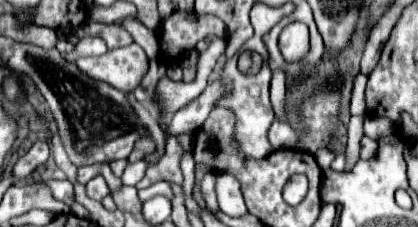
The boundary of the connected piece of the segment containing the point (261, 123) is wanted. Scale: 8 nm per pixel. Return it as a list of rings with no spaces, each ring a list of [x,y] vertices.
[[[234,57],[224,67],[224,81],[228,83],[230,89],[228,89],[228,97],[220,105],[232,109],[238,117],[236,135],[238,135],[240,149],[242,149],[244,157],[254,157],[254,159],[266,157],[270,153],[268,129],[270,129],[272,121],[276,119],[276,115],[272,111],[272,103],[270,103],[270,73],[268,73],[268,69],[262,69],[258,75],[242,75],[236,65],[236,57]]]

